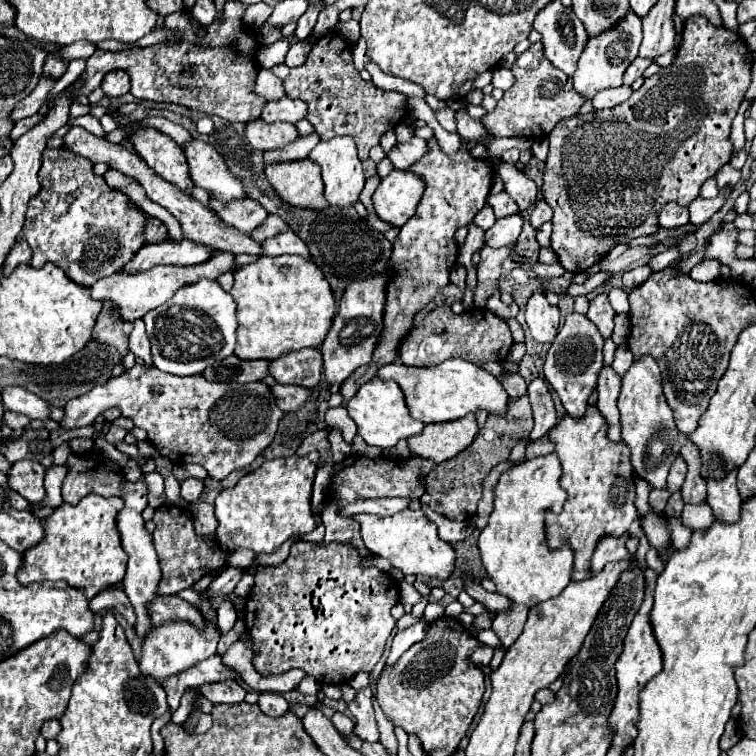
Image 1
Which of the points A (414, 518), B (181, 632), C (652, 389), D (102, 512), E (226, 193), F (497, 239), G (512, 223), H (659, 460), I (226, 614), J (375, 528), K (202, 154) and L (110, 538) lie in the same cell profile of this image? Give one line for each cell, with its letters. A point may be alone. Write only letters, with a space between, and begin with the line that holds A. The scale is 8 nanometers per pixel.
A J
B
C H
D L
E K
F G
I

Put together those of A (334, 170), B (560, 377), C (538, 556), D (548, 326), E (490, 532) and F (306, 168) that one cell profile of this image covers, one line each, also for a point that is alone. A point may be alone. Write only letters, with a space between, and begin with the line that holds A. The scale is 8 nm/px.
A
B
C E
D
F

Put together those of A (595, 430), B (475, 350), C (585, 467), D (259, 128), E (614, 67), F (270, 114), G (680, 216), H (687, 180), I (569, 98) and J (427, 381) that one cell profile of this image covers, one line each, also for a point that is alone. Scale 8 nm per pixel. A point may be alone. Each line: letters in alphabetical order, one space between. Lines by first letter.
A C
B
D
E
F
G
H
I
J

